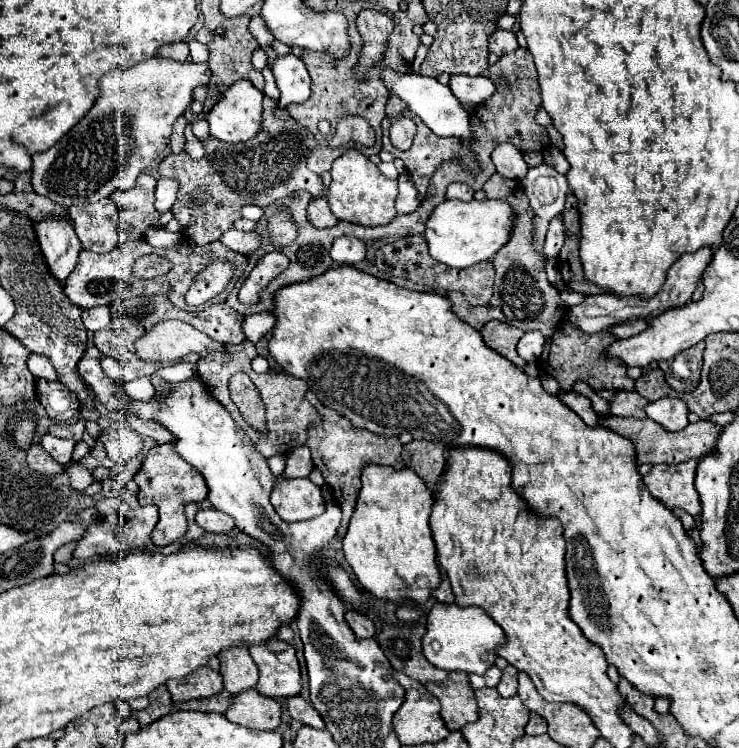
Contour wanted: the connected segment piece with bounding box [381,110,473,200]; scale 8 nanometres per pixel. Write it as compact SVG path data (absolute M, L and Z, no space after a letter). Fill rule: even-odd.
M405 110L403 112L403 116L409 116L415 124L417 124L417 134L415 134L415 140L413 140L413 146L407 150L407 152L399 152L390 142L389 138L389 128L391 124L395 121L394 118L385 117L381 122L381 129L383 133L382 138L382 146L384 150L391 152L393 156L397 156L397 158L401 158L403 162L405 162L405 168L407 168L407 174L411 176L411 180L413 180L413 184L415 184L415 188L417 188L417 192L419 192L419 200L425 196L425 192L427 192L427 186L429 186L429 180L431 180L431 176L433 176L433 172L437 170L437 166L441 164L441 162L445 162L445 160L449 160L449 158L461 158L461 160L465 160L465 164L473 164L473 154L471 154L471 150L469 148L465 148L465 146L461 146L461 142L459 140L445 140L445 138L441 138L441 136L435 136L417 116L413 116L413 112L409 112L409 110Z

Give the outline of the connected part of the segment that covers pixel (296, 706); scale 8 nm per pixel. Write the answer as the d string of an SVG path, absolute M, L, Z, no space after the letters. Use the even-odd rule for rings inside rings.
M301 696L287 698L287 712L291 714L291 718L295 718L311 728L325 728L325 722L319 716L319 712L315 712L315 708L309 702L305 702Z

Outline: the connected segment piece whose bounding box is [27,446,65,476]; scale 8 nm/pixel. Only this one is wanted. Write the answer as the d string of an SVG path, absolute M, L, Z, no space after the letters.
M31 446L29 454L27 454L27 464L31 470L41 472L41 474L61 474L65 468L61 464L57 464L41 446Z

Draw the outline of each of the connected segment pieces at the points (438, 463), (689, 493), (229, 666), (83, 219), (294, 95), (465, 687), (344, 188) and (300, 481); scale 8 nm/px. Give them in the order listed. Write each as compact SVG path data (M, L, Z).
M411 440L403 446L401 458L405 466L413 468L427 486L433 486L445 466L445 446L429 440Z
M687 460L683 464L655 464L643 478L647 490L659 498L667 508L683 508L691 516L701 514L699 494L695 490L695 468L699 460Z
M231 648L219 654L221 660L221 670L219 674L223 676L225 690L237 696L243 690L255 688L257 684L257 666L249 656L249 650L243 648Z
M111 198L71 206L69 218L85 250L103 254L119 244L119 214Z
M293 54L277 56L271 64L271 72L275 76L277 88L281 90L279 104L283 104L283 108L293 102L297 102L297 104L305 102L309 98L311 78L309 78L309 72L301 58L297 58Z
M451 672L445 682L425 688L441 702L441 718L451 732L477 720L477 700L467 672Z
M349 150L343 156L339 156L331 168L331 188L327 202L331 206L331 212L345 222L361 224L361 226L385 226L395 216L395 198L397 198L397 182L385 178L379 168L361 152Z
M277 476L271 492L271 504L285 522L311 520L325 512L321 488L309 478Z

